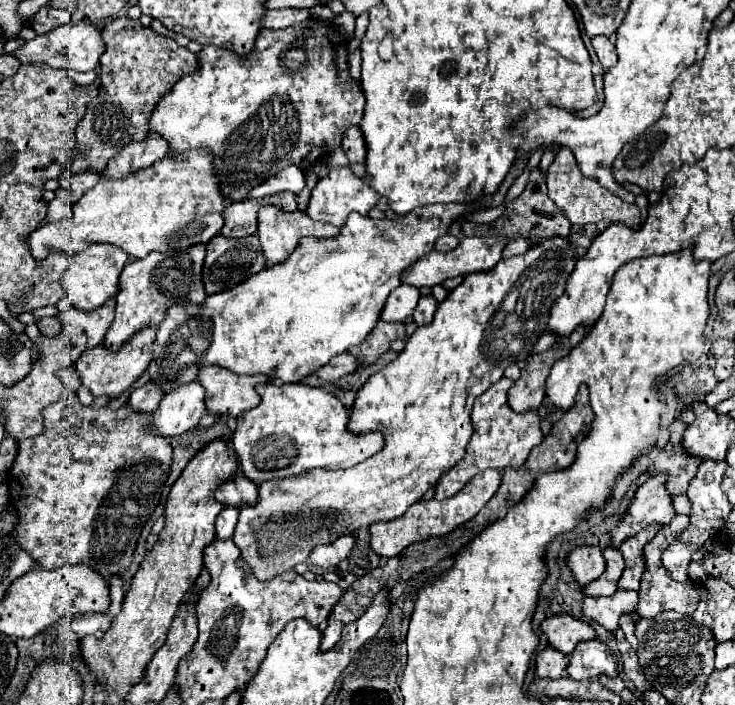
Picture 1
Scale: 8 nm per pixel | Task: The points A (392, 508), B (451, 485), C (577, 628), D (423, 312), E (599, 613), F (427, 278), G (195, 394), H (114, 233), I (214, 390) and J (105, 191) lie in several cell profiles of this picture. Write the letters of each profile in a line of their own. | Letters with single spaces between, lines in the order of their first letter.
A
B
C
D
E
F
G
H J
I

